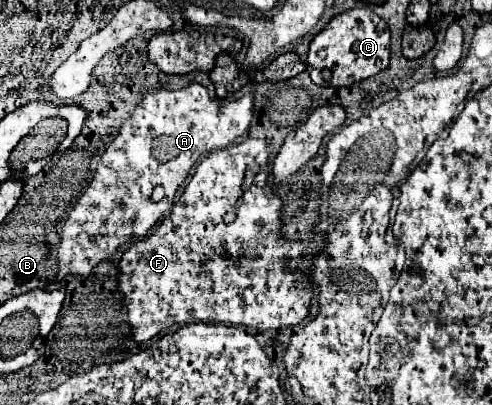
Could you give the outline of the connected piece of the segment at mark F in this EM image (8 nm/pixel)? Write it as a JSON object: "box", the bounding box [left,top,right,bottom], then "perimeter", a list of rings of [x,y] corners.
{"box":[117,139,313,345],"perimeter":[[[247,139],[243,143],[213,151],[199,163],[181,199],[173,205],[169,217],[155,227],[155,233],[135,241],[131,249],[125,251],[119,263],[121,271],[117,289],[123,293],[123,301],[129,311],[131,337],[137,345],[159,335],[163,329],[183,323],[233,323],[267,331],[293,327],[309,315],[313,293],[309,295],[307,291],[305,295],[305,279],[301,279],[303,273],[291,273],[289,265],[293,259],[305,255],[311,241],[287,241],[283,237],[281,199],[277,199],[275,189],[269,185],[269,157],[271,149],[263,139]]]}

